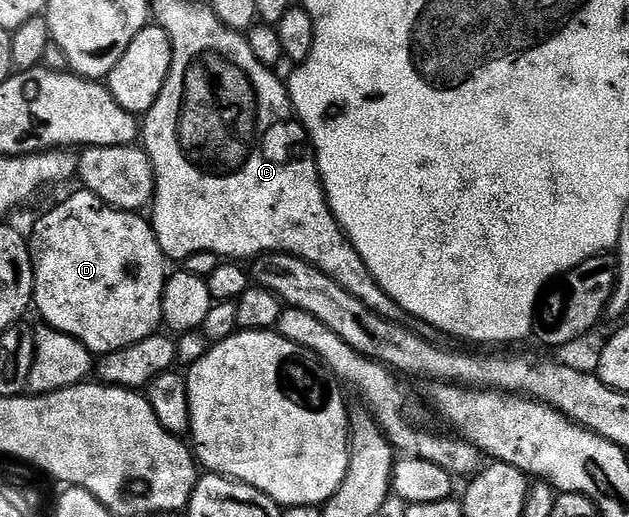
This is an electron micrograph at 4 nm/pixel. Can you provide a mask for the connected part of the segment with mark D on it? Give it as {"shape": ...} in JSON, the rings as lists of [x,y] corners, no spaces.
{"shape":[[[78,190],[74,196],[67,197],[62,204],[55,205],[33,228],[33,236],[31,235],[29,240],[29,251],[33,253],[33,302],[36,311],[41,311],[41,316],[45,319],[42,321],[48,327],[75,338],[84,348],[94,354],[123,350],[143,338],[154,335],[162,327],[161,299],[167,279],[167,271],[165,272],[167,258],[159,246],[157,236],[153,233],[152,223],[146,217],[144,220],[143,217],[144,215],[136,212],[122,212],[119,208],[110,208],[95,193]]]}

